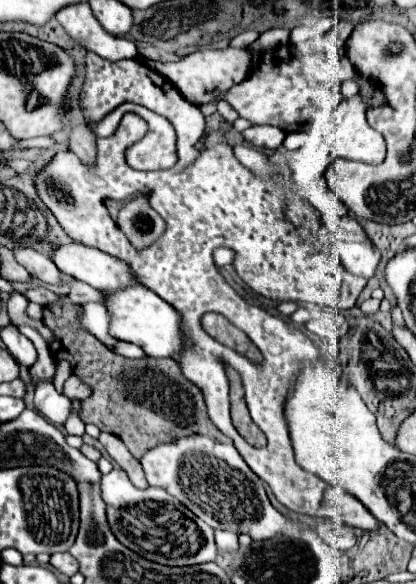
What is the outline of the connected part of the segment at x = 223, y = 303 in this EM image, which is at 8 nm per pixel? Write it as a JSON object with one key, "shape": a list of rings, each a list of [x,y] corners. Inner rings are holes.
{"shape":[[[88,52],[86,54],[86,80],[84,80],[84,86],[82,86],[82,102],[80,102],[80,106],[84,108],[84,116],[88,120],[100,120],[106,112],[110,112],[110,108],[116,108],[122,102],[136,102],[136,104],[142,104],[146,108],[152,108],[154,112],[166,116],[172,122],[174,130],[176,130],[176,136],[178,136],[178,162],[170,170],[156,170],[156,172],[134,170],[124,160],[128,146],[132,146],[130,144],[130,134],[114,134],[114,138],[96,138],[96,144],[98,144],[96,168],[84,166],[76,154],[72,154],[70,150],[62,150],[62,152],[58,152],[54,156],[54,160],[46,166],[46,170],[42,170],[38,174],[36,188],[38,188],[38,194],[40,194],[42,202],[52,210],[52,214],[58,218],[60,226],[66,230],[66,234],[74,242],[80,242],[84,246],[92,246],[92,248],[104,250],[106,254],[124,260],[146,288],[156,292],[160,298],[168,300],[184,316],[188,332],[190,332],[190,338],[192,338],[192,348],[188,348],[188,352],[184,356],[176,356],[176,360],[182,364],[184,376],[188,376],[188,380],[194,382],[202,390],[206,406],[208,406],[210,420],[216,424],[216,428],[220,432],[224,432],[226,436],[230,436],[234,440],[234,446],[238,448],[238,452],[242,454],[246,464],[252,468],[254,474],[258,474],[266,484],[270,484],[270,488],[272,488],[272,492],[274,492],[274,496],[276,496],[276,500],[280,504],[284,504],[286,508],[290,508],[290,510],[294,510],[298,514],[322,516],[322,518],[336,520],[338,524],[346,524],[346,526],[362,528],[362,530],[380,530],[384,524],[380,520],[376,520],[356,496],[352,496],[352,494],[348,494],[348,492],[344,492],[340,488],[334,488],[332,484],[328,484],[328,482],[320,480],[318,476],[306,472],[304,468],[300,468],[294,462],[292,440],[290,440],[288,424],[286,424],[286,400],[288,400],[288,396],[292,392],[292,384],[296,382],[296,376],[298,376],[296,372],[306,362],[322,360],[324,354],[316,348],[316,344],[304,332],[296,330],[286,320],[282,320],[278,316],[272,316],[268,312],[262,312],[258,306],[248,304],[248,302],[244,302],[244,298],[236,296],[236,292],[226,284],[226,280],[222,276],[218,276],[218,270],[216,270],[216,264],[218,266],[226,266],[226,264],[234,262],[234,268],[236,268],[238,276],[254,292],[258,292],[260,296],[270,298],[270,300],[332,302],[332,306],[340,308],[340,310],[346,310],[346,308],[356,304],[356,298],[358,298],[360,290],[366,286],[364,278],[372,278],[374,276],[376,264],[380,260],[380,252],[368,240],[368,236],[364,234],[362,226],[352,216],[346,216],[348,208],[342,202],[338,204],[338,198],[328,188],[322,188],[325,184],[322,182],[326,178],[360,178],[360,168],[358,168],[360,162],[348,160],[350,162],[350,170],[344,172],[344,168],[342,168],[340,174],[336,174],[336,172],[332,172],[332,170],[327,168],[325,178],[324,176],[320,178],[320,150],[316,150],[316,148],[320,148],[320,144],[328,144],[328,135],[332,135],[334,127],[331,121],[332,115],[342,100],[340,92],[338,100],[322,102],[324,106],[316,108],[314,118],[310,119],[306,130],[301,129],[289,132],[286,135],[282,145],[271,156],[272,164],[282,166],[282,176],[278,176],[278,178],[276,176],[258,178],[246,166],[240,164],[240,160],[234,156],[234,150],[228,144],[228,140],[222,146],[204,146],[202,150],[196,148],[196,142],[202,138],[202,132],[204,132],[204,116],[198,110],[198,106],[188,104],[184,100],[184,96],[180,96],[180,92],[166,78],[162,78],[156,72],[152,72],[142,62],[136,62],[136,60],[112,62],[112,60],[100,58],[94,52]],[[140,192],[144,192],[148,196],[150,205],[168,224],[166,232],[158,238],[158,242],[154,242],[150,248],[146,248],[142,252],[132,248],[132,244],[122,234],[122,230],[118,230],[118,226],[108,216],[108,210],[104,206],[104,198],[123,201],[126,198],[138,196]],[[206,312],[218,312],[218,314],[226,316],[236,328],[246,332],[248,338],[262,352],[264,364],[262,366],[254,366],[248,358],[236,354],[234,350],[228,350],[224,344],[220,344],[214,338],[210,338],[206,334],[206,330],[202,328],[202,324],[200,324],[200,318]],[[228,366],[234,368],[240,374],[240,378],[242,378],[242,386],[244,386],[244,392],[246,392],[246,402],[248,402],[250,416],[252,416],[252,420],[258,424],[258,428],[268,438],[266,448],[250,446],[233,426],[229,396],[230,384],[226,374]]]}

